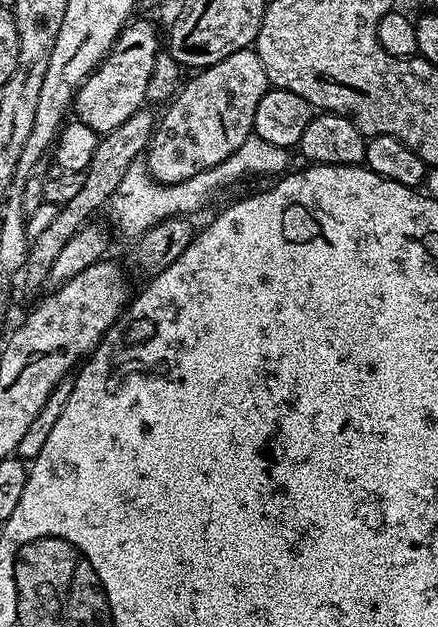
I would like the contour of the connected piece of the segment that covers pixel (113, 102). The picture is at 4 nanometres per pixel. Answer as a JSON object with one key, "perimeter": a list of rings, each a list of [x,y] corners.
{"perimeter":[[[128,22],[118,32],[115,42],[102,62],[75,93],[74,118],[98,133],[112,131],[129,121],[129,117],[133,117],[133,113],[140,110],[141,104],[147,98],[149,73],[153,73],[153,65],[160,50],[159,31],[153,24]]]}

